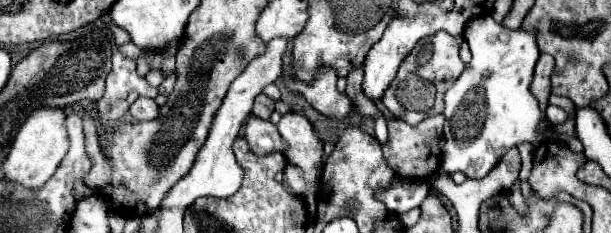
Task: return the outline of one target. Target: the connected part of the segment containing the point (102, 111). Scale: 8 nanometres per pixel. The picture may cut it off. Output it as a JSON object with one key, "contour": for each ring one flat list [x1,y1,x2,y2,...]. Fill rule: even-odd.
{"contour":[[116,48,112,50,112,70,106,78,104,98,96,102,98,116,104,126,114,126,124,118,130,104,140,98,156,98,160,94,158,88,150,86,146,78,142,78,136,70,136,60,120,54]]}

